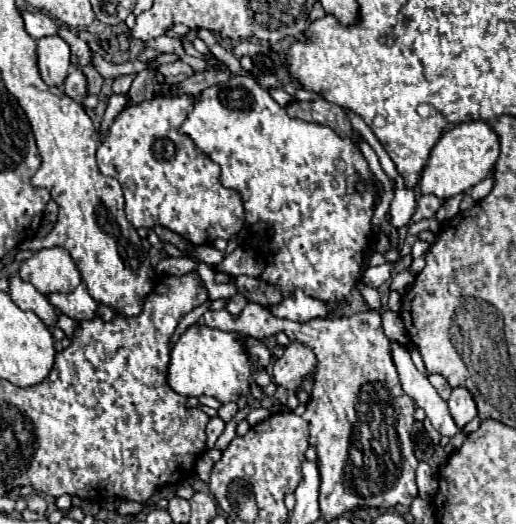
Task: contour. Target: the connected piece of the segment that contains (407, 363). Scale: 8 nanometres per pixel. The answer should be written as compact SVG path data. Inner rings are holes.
M392 341L390 351L392 351L392 361L400 375L402 389L414 399L414 403L418 407L422 407L426 411L426 417L430 419L430 423L434 425L434 429L440 435L454 437L460 429L456 427L446 401L436 393L436 389L430 385L430 381L414 367L408 349L402 343Z

